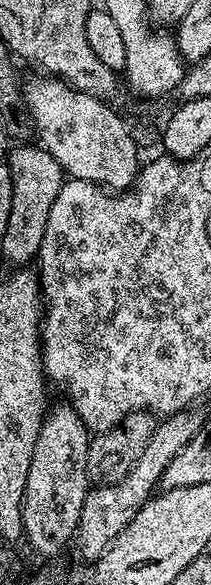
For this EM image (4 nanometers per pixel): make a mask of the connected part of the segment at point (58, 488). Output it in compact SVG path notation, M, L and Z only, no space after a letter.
M62 404L48 411L45 416L45 422L41 425L39 432L39 440L35 440L35 456L31 456L31 472L27 472L27 492L23 496L23 524L25 532L23 535L24 541L29 541L29 546L37 554L57 554L64 548L68 542L74 541L77 526L80 524L80 513L83 512L84 498L89 494L91 483L89 473L87 472L87 452L89 451L89 443L91 441L91 432L83 424L81 417L74 412L73 407L68 404Z

